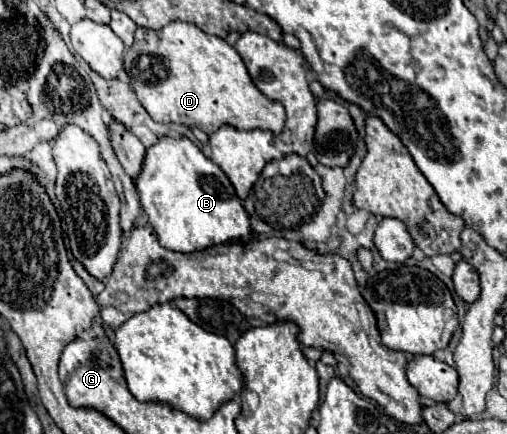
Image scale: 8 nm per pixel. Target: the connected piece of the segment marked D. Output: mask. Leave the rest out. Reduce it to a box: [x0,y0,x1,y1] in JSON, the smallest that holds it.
[125,22,285,134]

